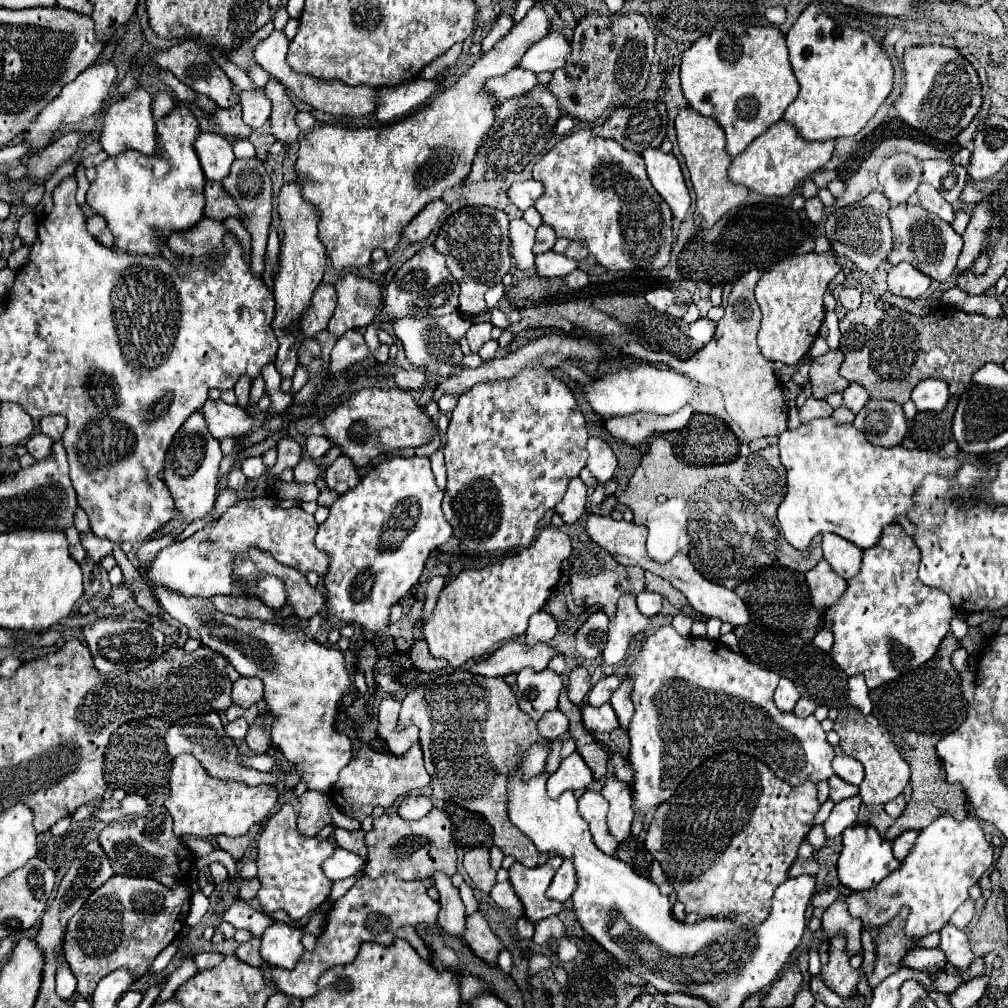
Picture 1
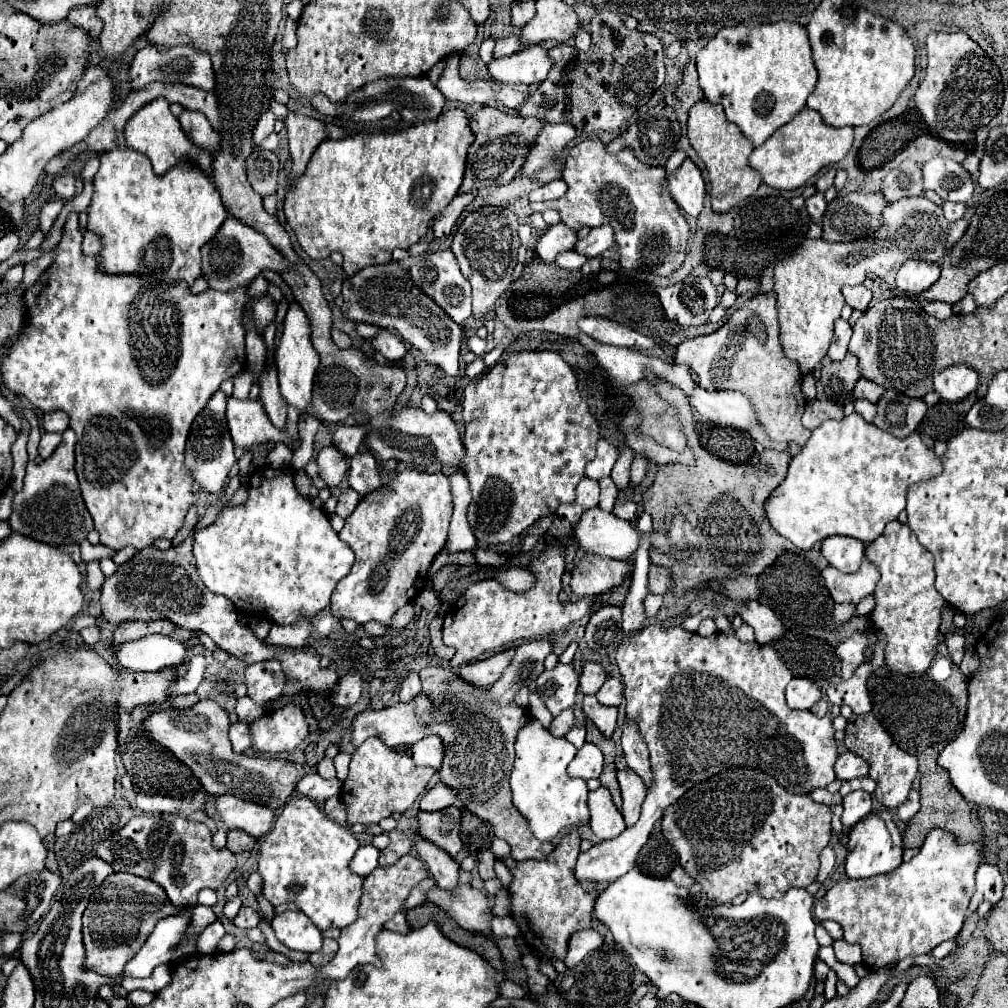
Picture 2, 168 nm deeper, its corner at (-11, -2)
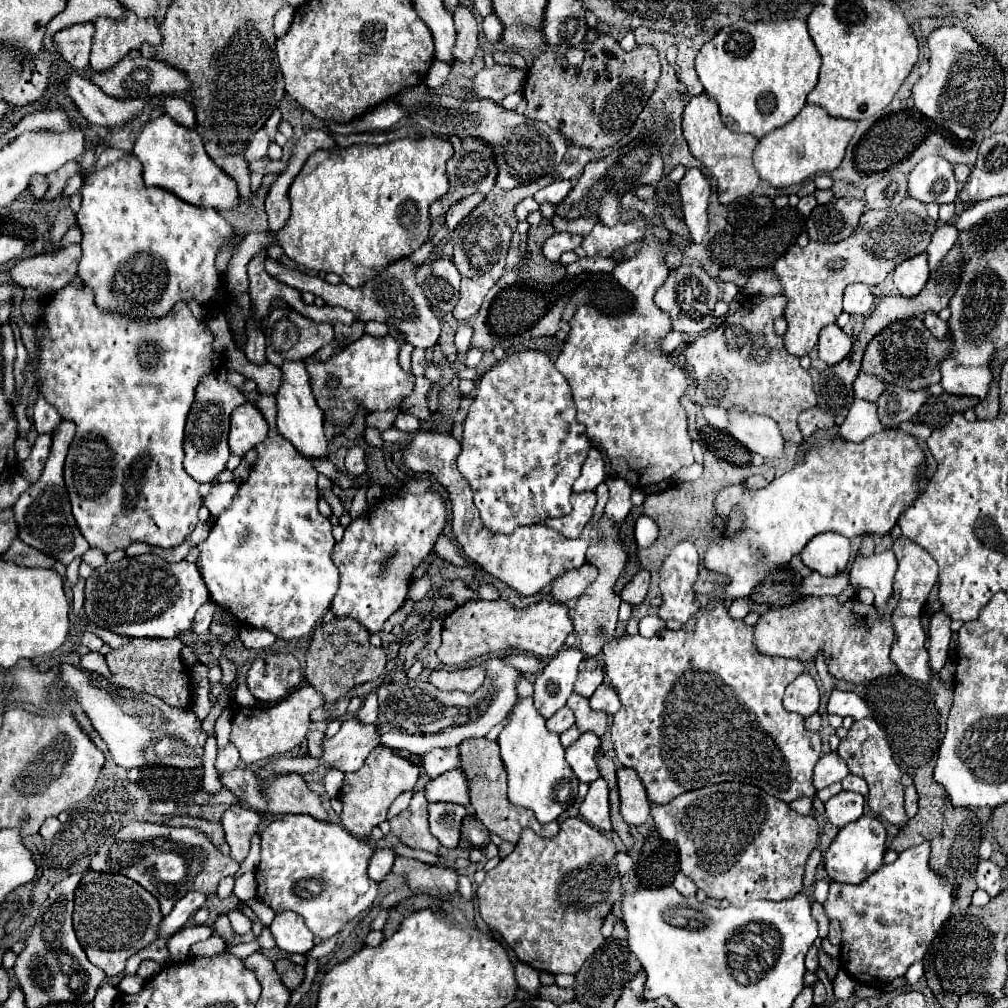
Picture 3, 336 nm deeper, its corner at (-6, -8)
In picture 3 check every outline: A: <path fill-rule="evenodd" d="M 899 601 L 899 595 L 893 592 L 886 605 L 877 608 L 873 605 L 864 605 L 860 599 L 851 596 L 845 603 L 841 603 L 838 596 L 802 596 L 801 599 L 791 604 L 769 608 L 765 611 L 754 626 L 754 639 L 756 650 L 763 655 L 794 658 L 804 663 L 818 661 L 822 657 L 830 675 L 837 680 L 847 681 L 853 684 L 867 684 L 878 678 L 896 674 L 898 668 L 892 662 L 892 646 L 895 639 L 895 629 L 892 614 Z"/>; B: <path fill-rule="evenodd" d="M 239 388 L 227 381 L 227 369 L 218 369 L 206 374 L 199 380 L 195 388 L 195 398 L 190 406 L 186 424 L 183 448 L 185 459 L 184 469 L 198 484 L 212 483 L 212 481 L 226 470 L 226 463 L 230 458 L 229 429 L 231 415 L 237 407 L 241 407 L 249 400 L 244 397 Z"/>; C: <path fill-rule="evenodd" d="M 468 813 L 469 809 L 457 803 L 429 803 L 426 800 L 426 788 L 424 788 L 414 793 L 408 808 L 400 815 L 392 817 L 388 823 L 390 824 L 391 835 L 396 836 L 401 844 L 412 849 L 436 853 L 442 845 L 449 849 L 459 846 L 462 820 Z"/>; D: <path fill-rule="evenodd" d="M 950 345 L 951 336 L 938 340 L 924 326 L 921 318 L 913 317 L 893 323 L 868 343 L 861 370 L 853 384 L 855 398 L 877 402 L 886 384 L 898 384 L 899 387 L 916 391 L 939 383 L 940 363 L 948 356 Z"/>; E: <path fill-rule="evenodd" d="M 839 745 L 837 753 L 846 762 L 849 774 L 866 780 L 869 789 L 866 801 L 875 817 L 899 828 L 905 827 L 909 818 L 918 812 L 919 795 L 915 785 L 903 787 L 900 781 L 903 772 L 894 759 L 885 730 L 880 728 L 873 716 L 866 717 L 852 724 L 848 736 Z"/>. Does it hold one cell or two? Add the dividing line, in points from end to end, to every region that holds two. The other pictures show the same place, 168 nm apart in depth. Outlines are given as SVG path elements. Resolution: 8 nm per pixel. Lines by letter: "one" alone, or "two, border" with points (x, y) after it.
A: one
B: one
C: two, border (429, 803), (427, 805), (428, 828), (441, 845)
D: two, border (861, 370), (869, 374), (876, 374), (885, 384)
E: two, border (904, 788), (904, 812), (908, 818)

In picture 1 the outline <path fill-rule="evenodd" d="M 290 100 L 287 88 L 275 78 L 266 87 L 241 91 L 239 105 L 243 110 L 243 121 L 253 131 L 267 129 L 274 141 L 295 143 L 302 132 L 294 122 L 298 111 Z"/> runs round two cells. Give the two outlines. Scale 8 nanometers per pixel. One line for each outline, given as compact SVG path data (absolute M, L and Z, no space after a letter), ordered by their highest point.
M272 78L266 87L263 87L263 91L272 104L267 133L274 141L295 143L302 132L294 122L298 111L289 99L287 88L284 88L280 81Z
M257 88L255 91L241 91L239 105L243 110L243 121L248 127L259 132L268 129L272 104L263 88Z

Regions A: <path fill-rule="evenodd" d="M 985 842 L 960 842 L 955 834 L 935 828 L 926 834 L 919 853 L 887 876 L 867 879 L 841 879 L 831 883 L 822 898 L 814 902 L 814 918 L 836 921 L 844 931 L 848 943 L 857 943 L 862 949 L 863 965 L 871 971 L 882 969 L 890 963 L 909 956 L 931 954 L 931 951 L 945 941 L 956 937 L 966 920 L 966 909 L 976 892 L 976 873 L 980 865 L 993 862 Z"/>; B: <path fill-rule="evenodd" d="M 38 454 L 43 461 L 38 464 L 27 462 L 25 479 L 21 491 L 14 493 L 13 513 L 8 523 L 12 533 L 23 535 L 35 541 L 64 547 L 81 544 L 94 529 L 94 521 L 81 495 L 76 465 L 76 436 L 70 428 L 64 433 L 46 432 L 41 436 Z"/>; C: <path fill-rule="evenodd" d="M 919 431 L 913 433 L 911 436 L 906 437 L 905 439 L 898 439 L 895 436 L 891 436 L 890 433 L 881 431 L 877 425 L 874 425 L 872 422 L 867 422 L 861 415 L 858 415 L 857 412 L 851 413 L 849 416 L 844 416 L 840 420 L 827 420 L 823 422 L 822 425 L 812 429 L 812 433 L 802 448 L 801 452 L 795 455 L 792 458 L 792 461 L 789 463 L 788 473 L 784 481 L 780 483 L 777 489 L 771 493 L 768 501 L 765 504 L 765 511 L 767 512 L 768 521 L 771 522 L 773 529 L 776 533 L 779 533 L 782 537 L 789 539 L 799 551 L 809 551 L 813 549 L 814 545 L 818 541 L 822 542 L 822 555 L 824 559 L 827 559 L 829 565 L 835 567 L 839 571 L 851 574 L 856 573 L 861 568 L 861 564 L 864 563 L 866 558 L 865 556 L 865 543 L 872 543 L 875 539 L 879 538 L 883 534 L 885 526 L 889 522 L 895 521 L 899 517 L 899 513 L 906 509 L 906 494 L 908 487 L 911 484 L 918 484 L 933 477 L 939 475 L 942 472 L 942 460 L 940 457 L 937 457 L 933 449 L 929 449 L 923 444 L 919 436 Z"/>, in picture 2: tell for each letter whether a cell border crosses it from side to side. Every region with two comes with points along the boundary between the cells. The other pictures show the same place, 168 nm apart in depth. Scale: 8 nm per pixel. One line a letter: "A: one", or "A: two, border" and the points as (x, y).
A: one
B: two, border (62, 434), (61, 441), (50, 455), (43, 460)
C: two, border (821, 541), (827, 536), (846, 535), (863, 542)

